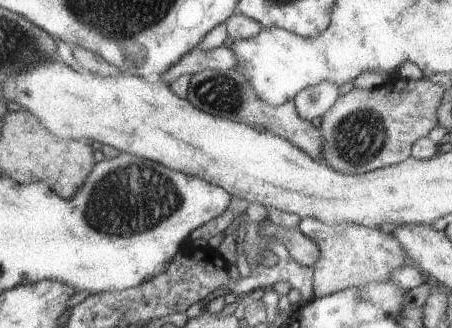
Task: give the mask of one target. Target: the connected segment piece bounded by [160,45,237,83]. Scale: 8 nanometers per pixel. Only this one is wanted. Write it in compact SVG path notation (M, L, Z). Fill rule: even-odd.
M224 45L207 50L196 47L194 51L188 52L178 63L164 71L160 75L160 80L168 83L182 75L192 76L199 71L227 71L235 68L236 61L235 52Z

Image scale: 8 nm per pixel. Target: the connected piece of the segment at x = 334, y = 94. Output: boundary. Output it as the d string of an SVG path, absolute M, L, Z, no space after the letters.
M323 83L305 88L295 96L293 103L300 117L310 121L320 118L338 100L340 89L337 84Z

